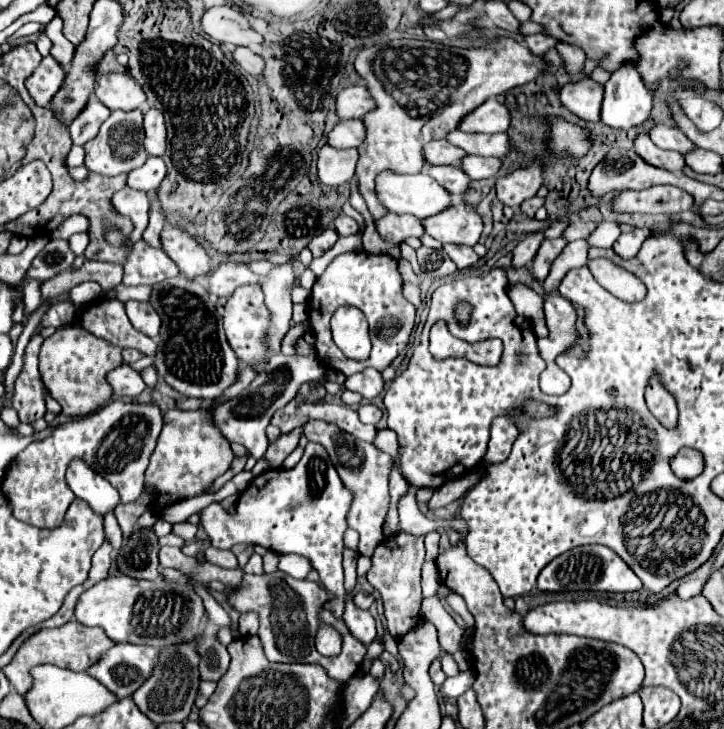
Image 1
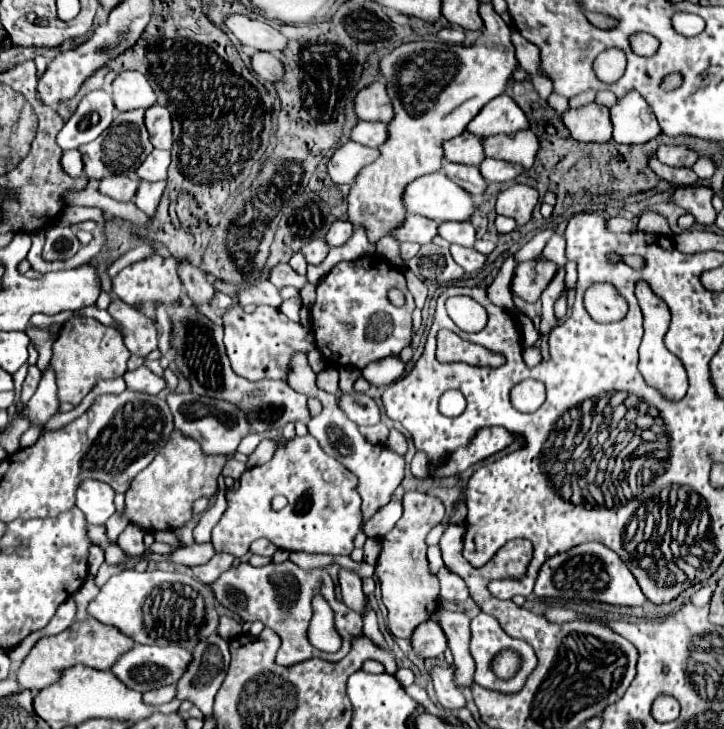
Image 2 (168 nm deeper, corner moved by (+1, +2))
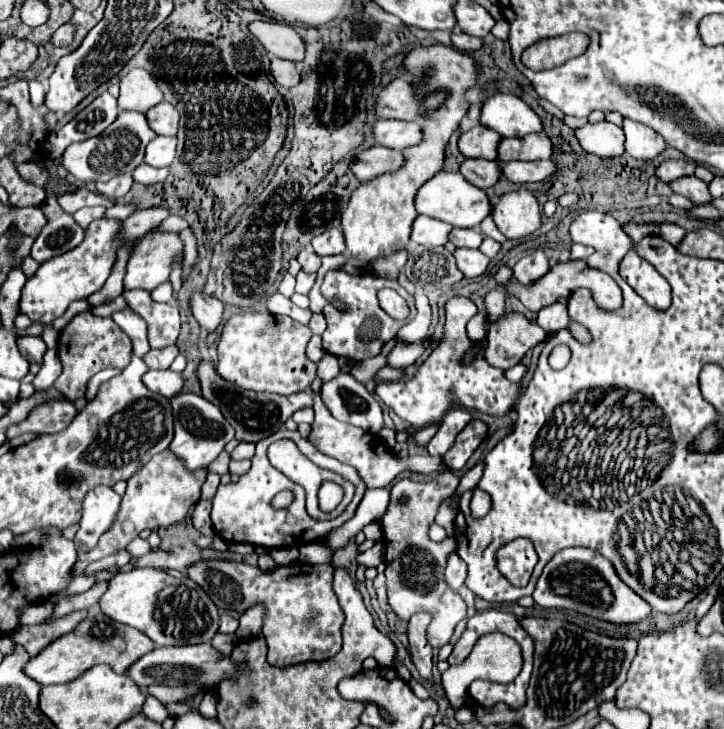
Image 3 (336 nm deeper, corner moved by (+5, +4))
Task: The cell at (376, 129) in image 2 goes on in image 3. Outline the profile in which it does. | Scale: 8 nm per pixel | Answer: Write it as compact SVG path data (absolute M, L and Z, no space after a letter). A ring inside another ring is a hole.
M376 120L374 124L376 142L394 150L406 150L422 140L422 124L420 122L404 122L404 120Z

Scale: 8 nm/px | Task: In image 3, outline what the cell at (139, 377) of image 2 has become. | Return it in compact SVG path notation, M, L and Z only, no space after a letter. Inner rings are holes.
M148 370L144 376L144 386L166 398L174 398L176 394L182 392L184 376L182 372L172 372L172 370Z

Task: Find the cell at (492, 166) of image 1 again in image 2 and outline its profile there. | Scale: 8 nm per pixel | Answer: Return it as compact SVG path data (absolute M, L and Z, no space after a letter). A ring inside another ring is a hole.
M484 158L478 168L480 168L480 174L486 178L486 182L510 182L524 172L524 168L518 164L494 160L494 158Z

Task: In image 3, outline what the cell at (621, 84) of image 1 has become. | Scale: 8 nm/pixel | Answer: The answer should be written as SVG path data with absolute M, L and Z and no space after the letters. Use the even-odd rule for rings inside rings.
M624 120L626 134L626 152L636 160L652 160L660 156L666 148L666 142L652 128L638 124L634 120Z

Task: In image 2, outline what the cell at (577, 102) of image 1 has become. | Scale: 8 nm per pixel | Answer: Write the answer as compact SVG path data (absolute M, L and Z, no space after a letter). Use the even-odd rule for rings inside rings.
M590 102L580 108L568 108L562 114L562 120L572 138L580 142L608 142L612 138L608 108L598 102Z

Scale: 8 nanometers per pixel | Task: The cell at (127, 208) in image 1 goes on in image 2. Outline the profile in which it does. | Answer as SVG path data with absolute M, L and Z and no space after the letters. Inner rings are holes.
M114 176L114 178L104 178L98 184L98 190L104 196L110 196L118 202L132 202L138 192L138 180L128 178L128 176Z

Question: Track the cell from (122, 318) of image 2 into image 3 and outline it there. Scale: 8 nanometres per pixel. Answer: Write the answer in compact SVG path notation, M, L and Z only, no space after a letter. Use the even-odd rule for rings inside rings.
M126 290L124 298L128 306L148 322L148 341L151 349L166 348L176 342L180 334L180 314L176 306L154 302L148 290Z

